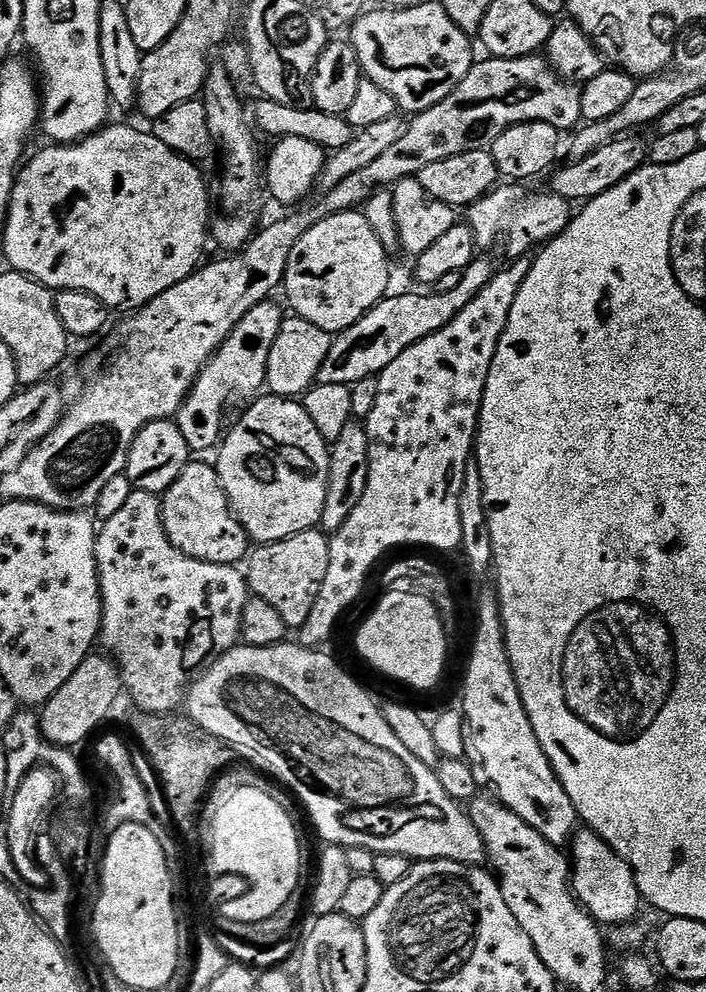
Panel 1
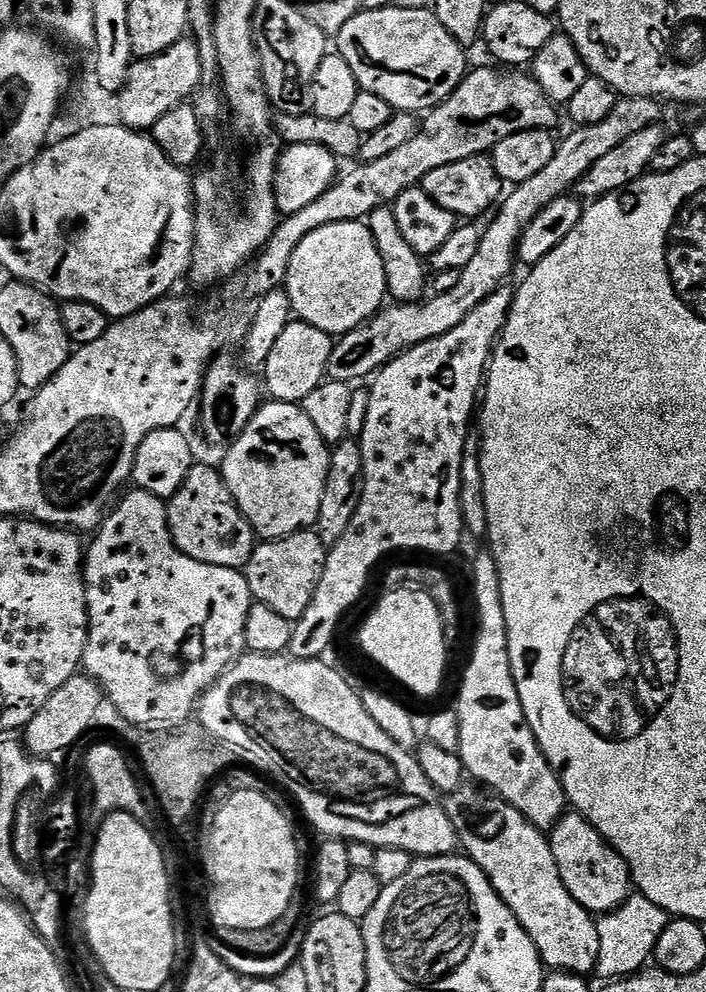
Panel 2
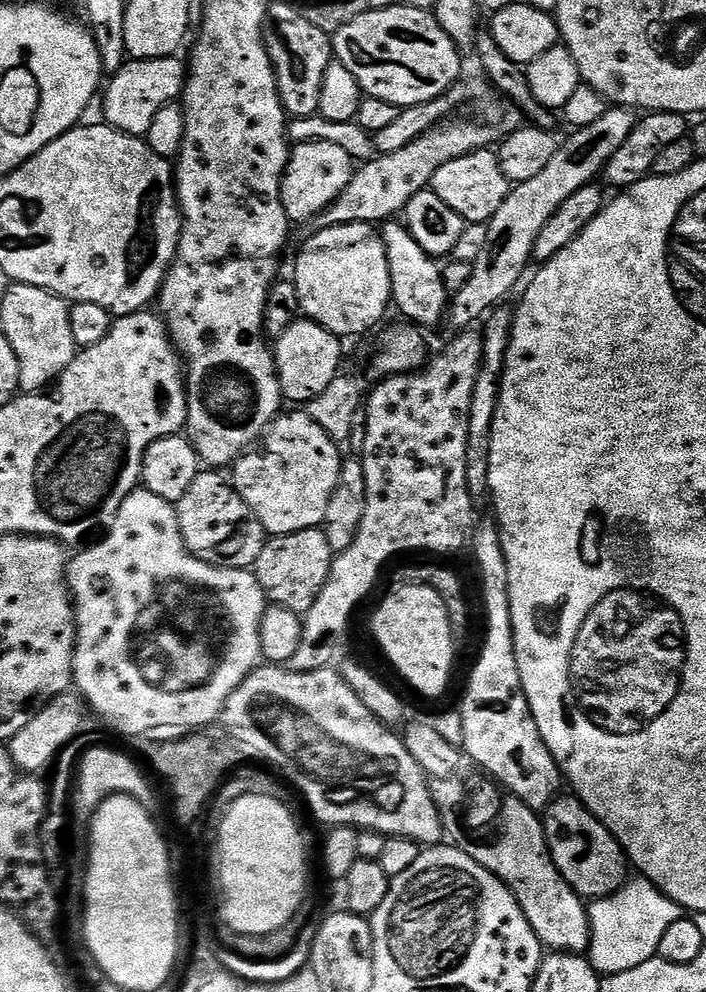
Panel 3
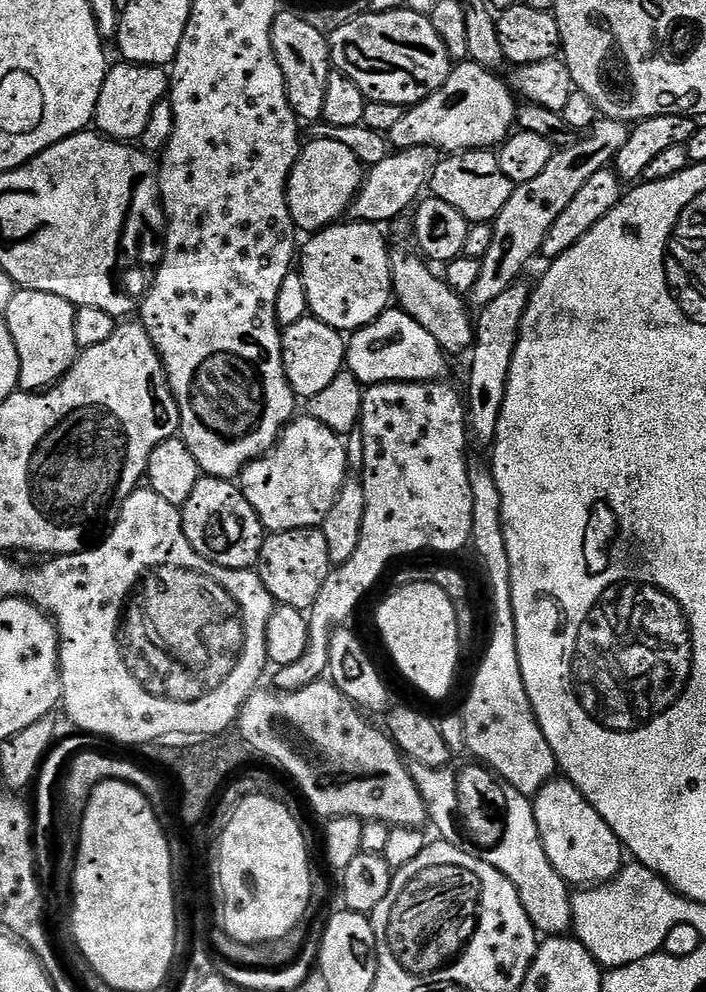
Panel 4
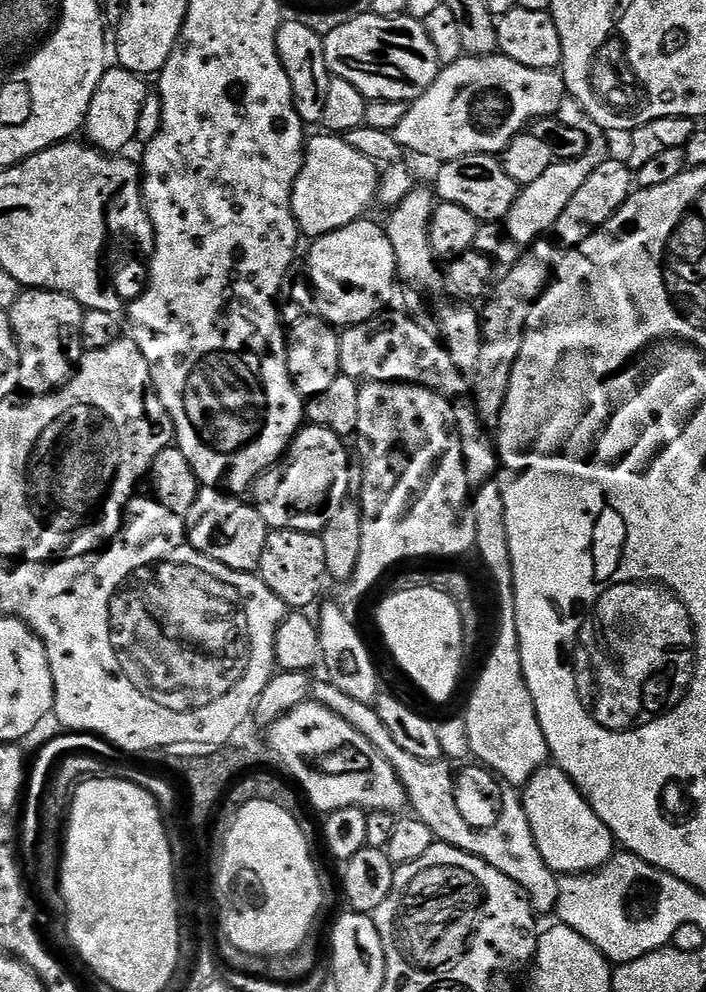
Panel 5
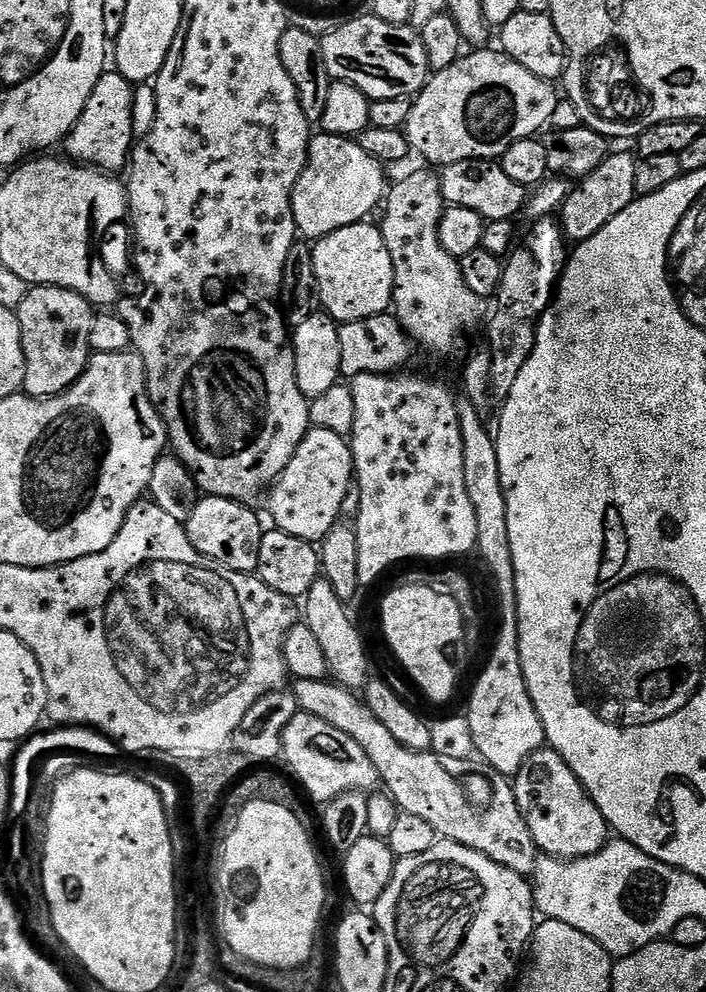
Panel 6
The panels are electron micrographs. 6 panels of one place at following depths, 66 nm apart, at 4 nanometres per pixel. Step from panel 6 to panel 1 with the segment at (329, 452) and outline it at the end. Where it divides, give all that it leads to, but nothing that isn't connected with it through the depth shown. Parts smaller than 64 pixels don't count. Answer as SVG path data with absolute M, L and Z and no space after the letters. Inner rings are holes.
M264 394L253 399L245 408L248 409L244 417L232 429L227 429L218 448L220 457L214 460L232 512L246 530L249 541L257 545L278 543L302 531L315 529L322 518L322 506L326 506L330 470L329 441L318 434L318 426L310 422L310 414L306 414L303 403L295 399Z

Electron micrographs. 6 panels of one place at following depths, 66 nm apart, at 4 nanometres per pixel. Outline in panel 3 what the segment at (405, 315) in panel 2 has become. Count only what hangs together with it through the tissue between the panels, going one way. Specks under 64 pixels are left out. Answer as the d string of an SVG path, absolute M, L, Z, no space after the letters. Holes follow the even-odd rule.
M609 107L598 122L575 129L571 133L573 136L557 147L546 170L534 174L534 178L526 178L526 182L515 185L509 191L506 202L498 206L498 214L494 214L488 224L488 245L472 264L470 282L451 297L450 318L452 314L456 330L471 329L479 316L487 317L493 309L505 303L504 299L515 290L516 283L525 279L528 263L533 263L536 239L538 234L542 234L542 226L546 226L546 222L562 210L562 202L566 202L566 198L578 194L578 190L593 183L603 173L610 158L618 154L622 142L626 142L636 129L637 121L637 113L632 108Z

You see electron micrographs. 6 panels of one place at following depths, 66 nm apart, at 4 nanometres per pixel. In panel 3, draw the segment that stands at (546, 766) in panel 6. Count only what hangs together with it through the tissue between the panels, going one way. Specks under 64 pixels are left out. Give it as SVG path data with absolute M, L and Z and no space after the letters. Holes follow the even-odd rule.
M561 795L552 801L547 809L546 819L543 821L544 834L548 837L548 850L552 854L552 860L556 863L556 869L562 874L562 878L576 891L577 896L587 898L589 901L600 900L603 896L614 894L629 879L630 861L624 854L624 847L612 837L611 830L575 795Z

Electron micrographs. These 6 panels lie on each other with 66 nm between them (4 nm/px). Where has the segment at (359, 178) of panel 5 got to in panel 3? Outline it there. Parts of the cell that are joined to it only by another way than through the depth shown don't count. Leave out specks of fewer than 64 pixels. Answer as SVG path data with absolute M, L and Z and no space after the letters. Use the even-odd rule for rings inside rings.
M312 140L309 144L298 144L291 149L288 157L288 165L284 171L284 181L282 182L282 206L286 210L289 221L308 220L320 215L322 210L326 210L346 190L346 186L352 181L354 162L342 146L334 146L330 142Z

